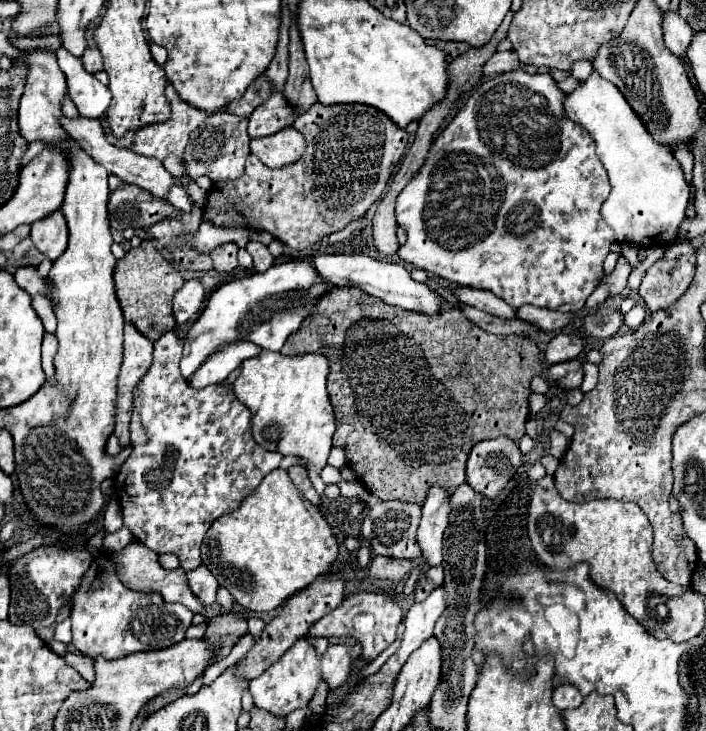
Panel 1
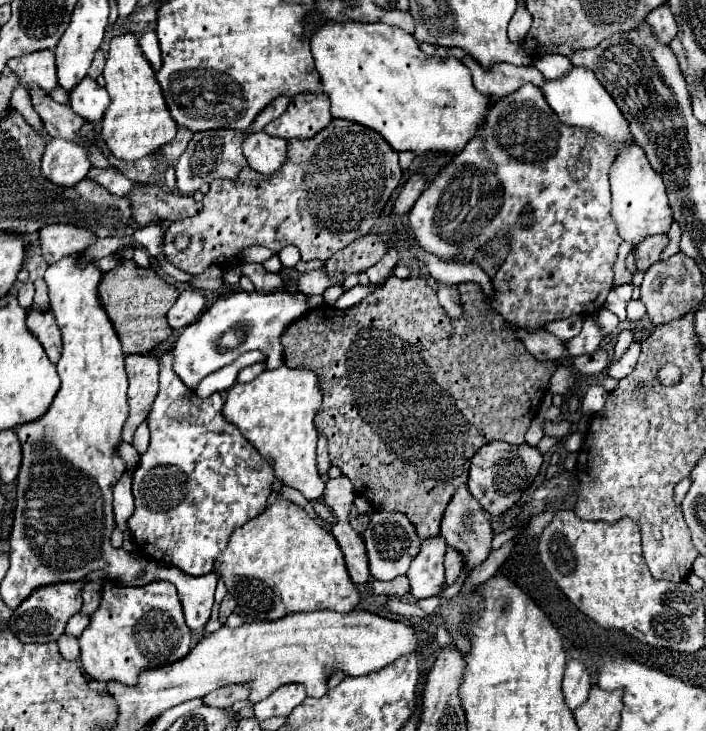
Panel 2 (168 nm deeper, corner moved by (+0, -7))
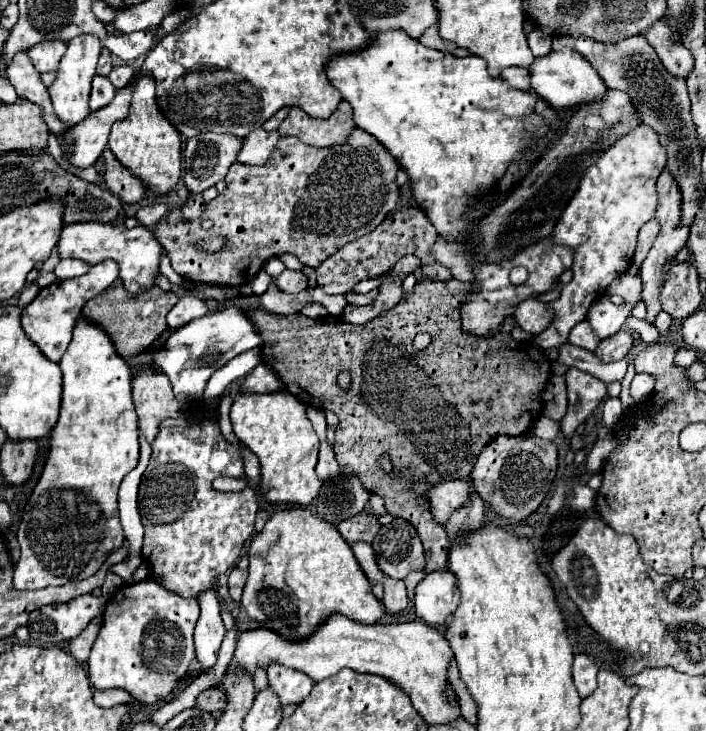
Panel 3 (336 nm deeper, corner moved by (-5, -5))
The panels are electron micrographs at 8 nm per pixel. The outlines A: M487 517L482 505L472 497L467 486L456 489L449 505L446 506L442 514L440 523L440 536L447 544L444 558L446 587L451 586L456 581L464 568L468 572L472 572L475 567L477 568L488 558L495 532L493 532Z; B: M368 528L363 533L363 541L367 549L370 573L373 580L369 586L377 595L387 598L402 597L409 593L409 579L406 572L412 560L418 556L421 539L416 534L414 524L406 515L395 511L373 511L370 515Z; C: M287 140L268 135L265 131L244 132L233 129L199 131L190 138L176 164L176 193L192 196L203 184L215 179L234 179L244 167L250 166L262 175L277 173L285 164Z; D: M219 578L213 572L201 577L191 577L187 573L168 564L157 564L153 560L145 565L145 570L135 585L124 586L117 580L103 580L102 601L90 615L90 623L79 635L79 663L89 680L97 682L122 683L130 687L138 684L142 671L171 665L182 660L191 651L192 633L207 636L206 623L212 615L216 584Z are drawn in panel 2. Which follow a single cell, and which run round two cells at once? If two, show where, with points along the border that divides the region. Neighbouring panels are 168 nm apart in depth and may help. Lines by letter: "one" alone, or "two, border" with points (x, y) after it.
A: two, border (447, 546), (453, 546), (463, 556), (465, 567)
B: two, border (405, 574), (400, 574), (384, 581), (373, 578)
C: two, border (247, 132), (241, 143), (241, 148), (248, 165)
D: two, border (135, 585), (142, 586), (156, 578), (171, 582), (181, 604), (184, 622), (191, 633)

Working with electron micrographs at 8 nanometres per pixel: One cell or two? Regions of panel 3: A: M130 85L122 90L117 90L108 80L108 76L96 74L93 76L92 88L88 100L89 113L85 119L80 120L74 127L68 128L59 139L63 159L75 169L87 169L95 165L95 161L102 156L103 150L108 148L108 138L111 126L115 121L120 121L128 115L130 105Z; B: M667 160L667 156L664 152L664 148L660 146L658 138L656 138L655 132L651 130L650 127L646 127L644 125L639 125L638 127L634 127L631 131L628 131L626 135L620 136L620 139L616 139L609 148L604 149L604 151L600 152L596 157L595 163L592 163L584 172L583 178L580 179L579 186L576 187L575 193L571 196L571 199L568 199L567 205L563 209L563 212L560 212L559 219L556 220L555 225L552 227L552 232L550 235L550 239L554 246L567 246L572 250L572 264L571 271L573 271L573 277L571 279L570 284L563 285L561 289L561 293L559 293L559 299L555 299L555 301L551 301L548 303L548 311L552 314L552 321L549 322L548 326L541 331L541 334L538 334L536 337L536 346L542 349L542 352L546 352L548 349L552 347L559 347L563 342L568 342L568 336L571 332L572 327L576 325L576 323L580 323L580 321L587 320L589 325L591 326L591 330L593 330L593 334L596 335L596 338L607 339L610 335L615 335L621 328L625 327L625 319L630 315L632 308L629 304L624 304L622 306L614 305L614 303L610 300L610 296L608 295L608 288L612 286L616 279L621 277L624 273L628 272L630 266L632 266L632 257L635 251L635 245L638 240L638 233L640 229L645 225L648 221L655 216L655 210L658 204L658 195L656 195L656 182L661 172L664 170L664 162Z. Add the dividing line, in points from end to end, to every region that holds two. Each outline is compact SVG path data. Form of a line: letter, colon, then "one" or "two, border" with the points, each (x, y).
A: two, border (118, 90), (110, 102), (92, 112)
B: two, border (607, 295), (597, 298), (588, 307), (585, 315), (586, 319)

